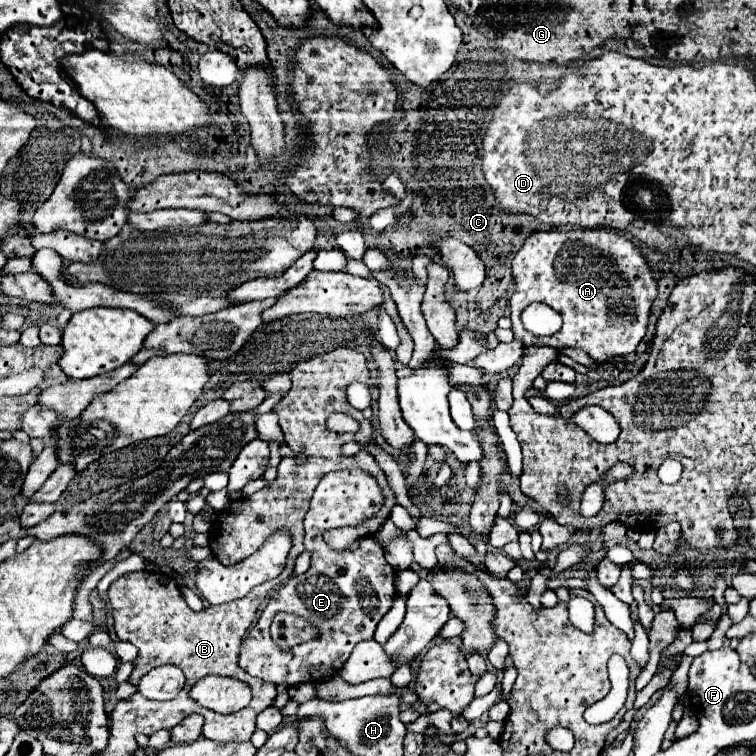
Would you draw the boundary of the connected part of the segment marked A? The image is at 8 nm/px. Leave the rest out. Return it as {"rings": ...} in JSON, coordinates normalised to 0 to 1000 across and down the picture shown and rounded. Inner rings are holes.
{"rings":[[[766,302],[753,307],[734,307],[734,304],[705,307],[679,341],[679,370],[681,370],[681,386],[676,389],[676,397],[673,397],[679,439],[700,439],[689,426],[689,413],[705,399],[718,399],[745,418],[745,431],[737,442],[726,447],[726,458],[769,460],[790,479],[800,479],[806,471],[827,471],[840,466],[843,455],[853,444],[861,402],[869,394],[869,370],[848,328],[843,328],[843,323],[832,317],[829,312],[821,312],[800,302],[784,302],[784,304]],[[816,389],[827,405],[824,407],[827,413],[819,413],[819,415],[813,415],[806,407],[806,397],[813,394]]]}

